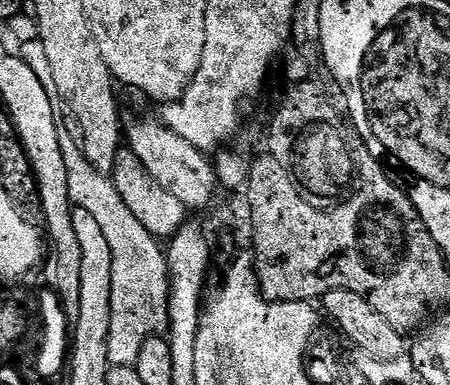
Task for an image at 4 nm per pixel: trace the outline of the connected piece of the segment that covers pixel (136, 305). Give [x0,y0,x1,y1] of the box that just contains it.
[18,39,168,366]

